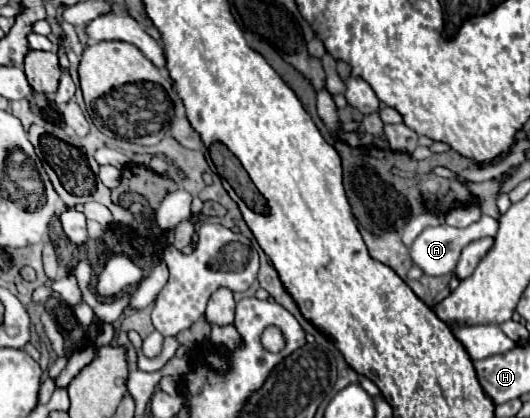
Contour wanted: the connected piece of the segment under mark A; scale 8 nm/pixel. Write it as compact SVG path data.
M483 216L479 222L467 226L467 228L455 228L455 226L447 226L447 224L441 224L439 228L425 228L413 242L413 246L409 248L409 256L413 260L415 266L419 266L423 270L423 274L427 276L443 276L443 274L449 274L455 270L457 266L457 260L461 256L461 250L473 242L473 240L479 240L479 238L485 238L485 236L495 236L499 228L499 222L491 216Z

